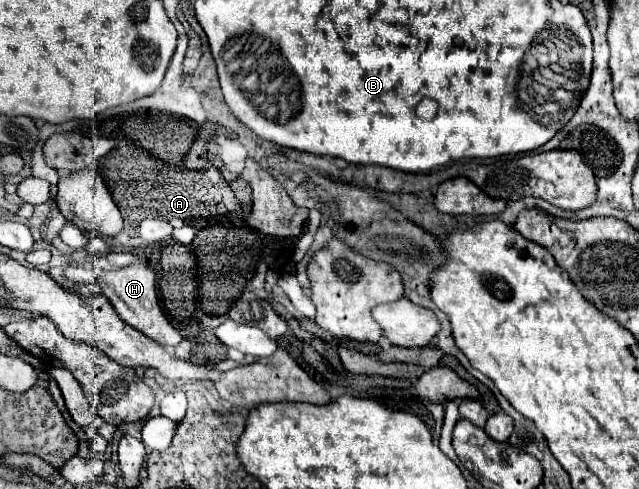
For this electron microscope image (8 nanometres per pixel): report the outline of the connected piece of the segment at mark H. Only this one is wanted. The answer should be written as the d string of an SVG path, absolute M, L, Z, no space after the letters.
M133 264L133 266L125 266L119 270L103 270L99 274L99 286L103 296L113 304L113 308L117 310L117 314L131 324L133 328L137 328L139 332L143 332L145 336L153 338L155 342L163 344L163 346L175 346L179 340L177 330L171 326L171 322L165 318L165 312L159 304L159 296L157 296L157 286L155 286L155 272L143 264Z

